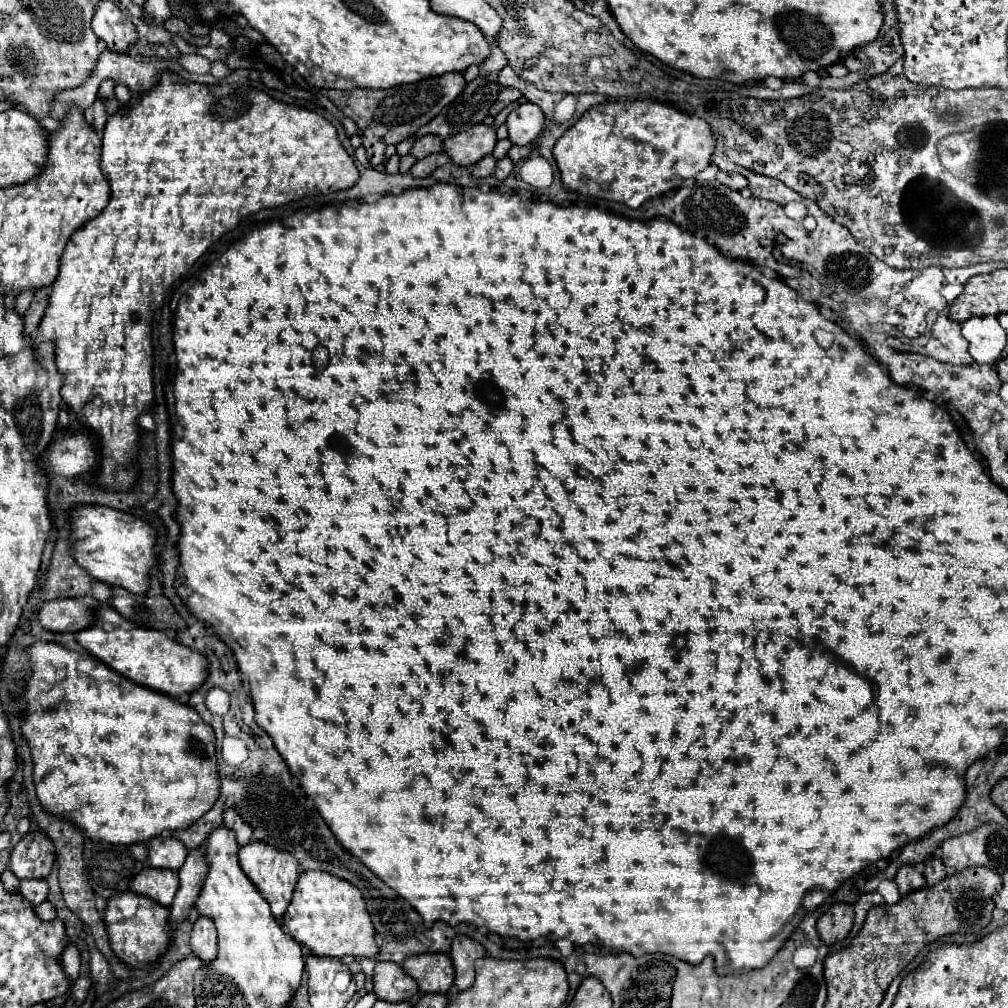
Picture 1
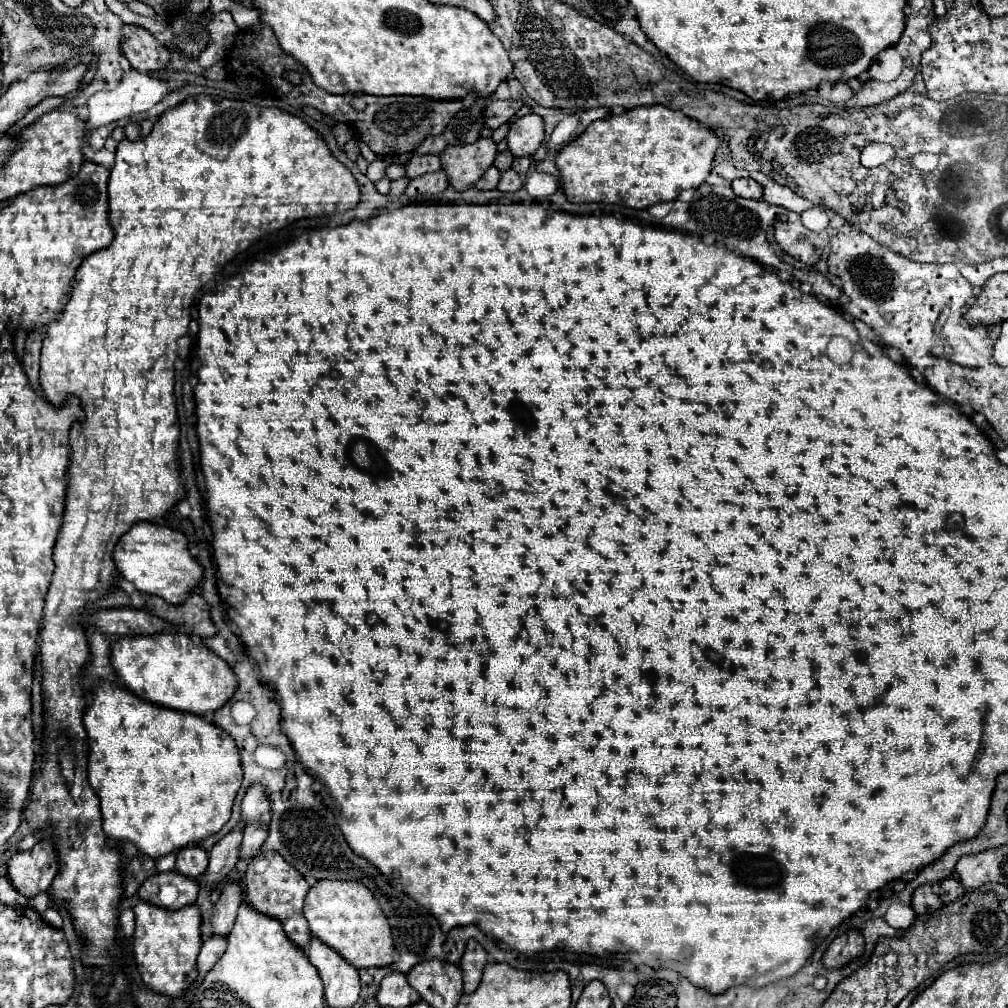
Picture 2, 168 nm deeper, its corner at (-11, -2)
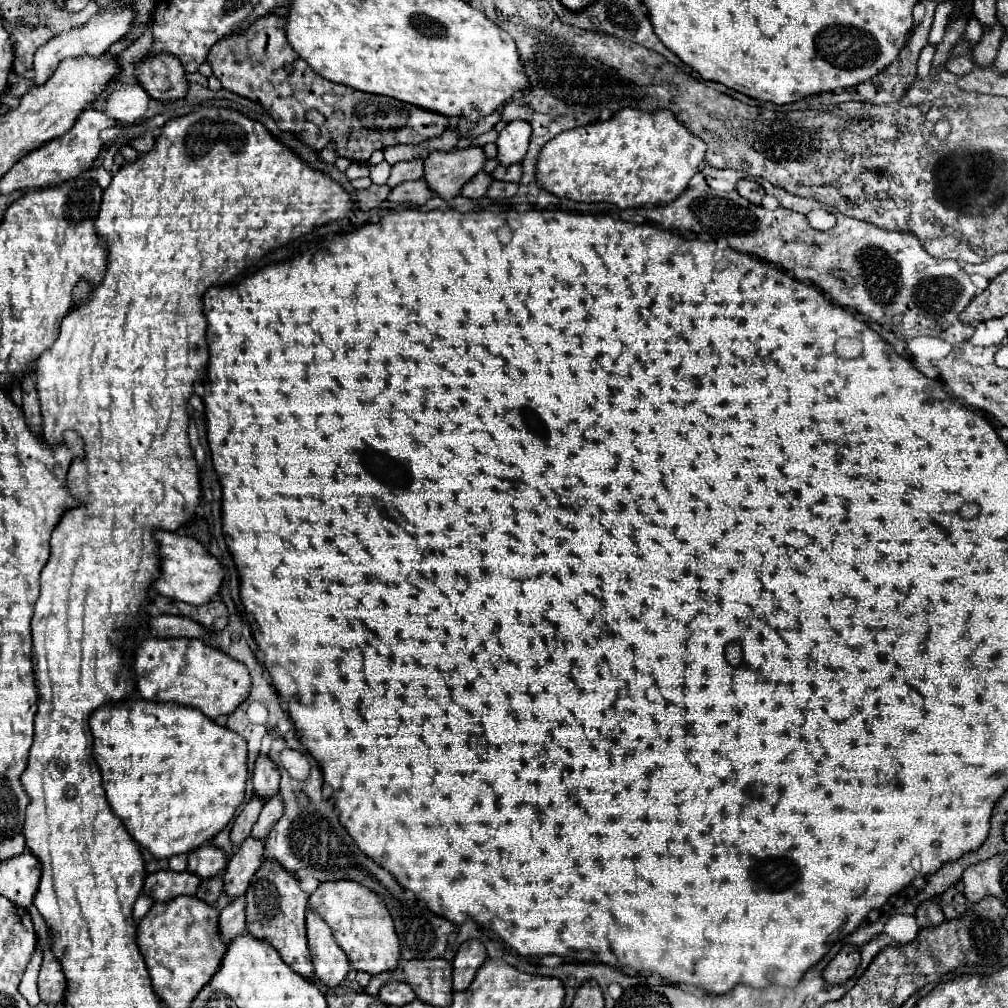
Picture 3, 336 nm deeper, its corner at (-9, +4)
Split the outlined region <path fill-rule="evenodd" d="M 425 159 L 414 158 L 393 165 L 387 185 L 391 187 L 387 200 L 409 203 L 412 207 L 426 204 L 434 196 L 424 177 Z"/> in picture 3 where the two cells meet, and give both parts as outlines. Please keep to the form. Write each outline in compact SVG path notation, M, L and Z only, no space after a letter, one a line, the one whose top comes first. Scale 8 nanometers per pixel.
M414 158L407 161L400 161L393 165L387 185L395 188L401 182L418 180L424 177L425 159Z
M419 178L418 180L401 182L395 188L391 188L387 200L395 203L409 203L409 205L416 208L426 204L434 194L434 191L428 187L427 180Z

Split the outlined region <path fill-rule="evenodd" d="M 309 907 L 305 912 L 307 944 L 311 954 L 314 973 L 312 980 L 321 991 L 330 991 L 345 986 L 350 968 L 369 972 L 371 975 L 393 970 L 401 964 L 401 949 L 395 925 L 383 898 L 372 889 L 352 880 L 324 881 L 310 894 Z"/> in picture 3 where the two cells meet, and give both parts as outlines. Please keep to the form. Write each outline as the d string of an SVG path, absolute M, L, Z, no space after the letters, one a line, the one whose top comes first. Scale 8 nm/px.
M352 880L324 881L310 894L308 904L329 926L355 970L376 975L400 966L401 949L394 922L383 898L372 889Z
M309 907L305 912L305 925L307 944L314 966L312 980L323 992L345 986L351 964L344 950L338 946L329 926Z

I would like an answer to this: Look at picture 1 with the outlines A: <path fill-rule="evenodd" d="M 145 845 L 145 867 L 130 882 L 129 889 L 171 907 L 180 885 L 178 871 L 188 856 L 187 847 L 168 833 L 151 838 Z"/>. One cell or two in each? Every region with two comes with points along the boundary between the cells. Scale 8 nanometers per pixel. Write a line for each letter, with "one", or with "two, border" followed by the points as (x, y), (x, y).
A: two, border (145, 866), (161, 868), (177, 871)

